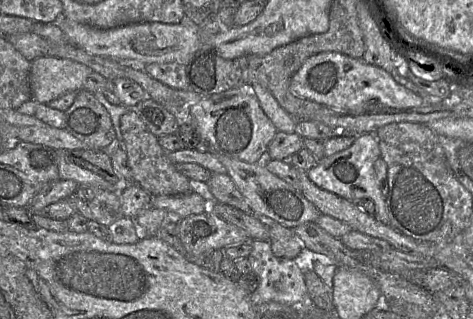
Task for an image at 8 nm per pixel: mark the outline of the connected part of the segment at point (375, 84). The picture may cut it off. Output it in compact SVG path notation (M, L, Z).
M321 52L309 57L292 76L289 89L297 97L354 113L394 113L423 105L420 96L397 83L384 69L340 52Z

